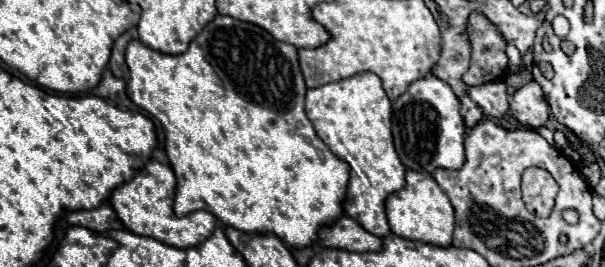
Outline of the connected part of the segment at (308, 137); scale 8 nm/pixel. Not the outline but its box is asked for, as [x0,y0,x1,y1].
[126,16,350,248]

